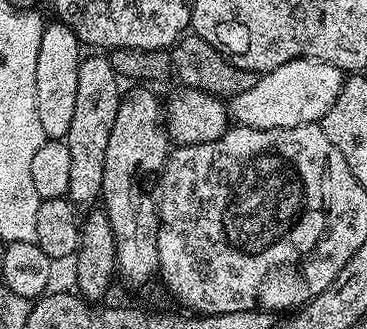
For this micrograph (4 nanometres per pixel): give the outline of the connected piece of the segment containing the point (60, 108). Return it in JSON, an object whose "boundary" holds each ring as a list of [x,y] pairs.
{"boundary":[[[52,22],[44,24],[43,37],[39,41],[39,61],[35,61],[35,105],[46,140],[64,140],[71,129],[71,117],[75,114],[75,93],[79,90],[83,47],[66,23]]]}

